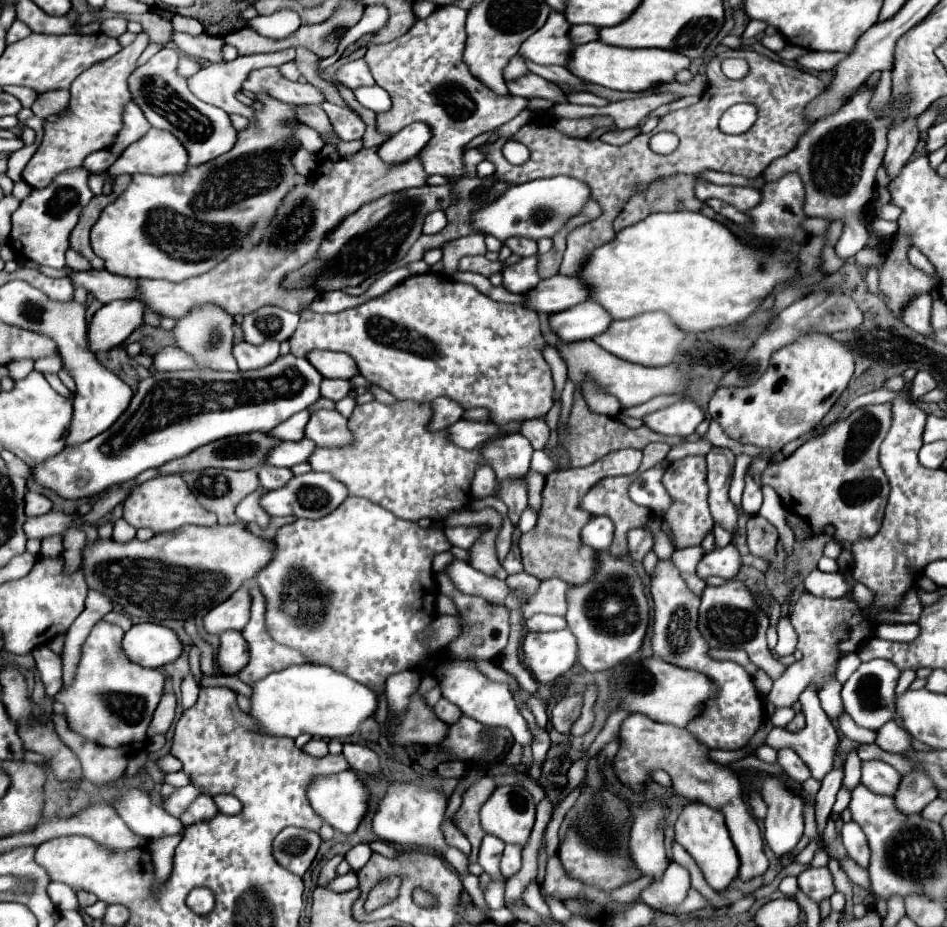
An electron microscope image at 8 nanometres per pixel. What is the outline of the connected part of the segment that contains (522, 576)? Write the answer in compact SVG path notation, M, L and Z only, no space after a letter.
M525 571L507 577L507 585L517 593L515 597L519 597L519 595L531 595L537 589L537 583L539 581L533 575L525 573Z

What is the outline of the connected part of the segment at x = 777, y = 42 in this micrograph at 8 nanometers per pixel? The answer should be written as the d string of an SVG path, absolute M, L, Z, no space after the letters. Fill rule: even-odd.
M777 33L777 35L765 35L763 39L761 39L761 43L767 47L767 49L771 49L771 51L779 51L779 49L783 49L787 43L785 43L785 39Z

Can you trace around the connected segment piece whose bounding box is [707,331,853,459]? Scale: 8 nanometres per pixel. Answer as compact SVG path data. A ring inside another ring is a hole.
M807 333L771 355L767 373L751 387L727 387L709 399L709 413L725 435L741 443L769 449L763 459L771 459L785 443L809 433L827 415L837 397L845 391L853 375L853 355L847 345L825 335Z

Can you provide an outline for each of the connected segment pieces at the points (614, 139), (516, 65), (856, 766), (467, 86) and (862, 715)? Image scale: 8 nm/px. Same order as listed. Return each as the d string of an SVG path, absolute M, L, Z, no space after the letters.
M639 127L635 129L629 129L629 131L613 131L613 133L607 133L607 135L601 135L601 141L605 143L611 143L611 145L617 145L617 143L627 143L629 137L635 137L639 135Z
M515 55L511 61L509 61L509 65L505 67L505 81L509 83L509 81L513 81L513 79L519 79L519 77L525 77L525 75L529 75L531 71L527 69L527 61L525 61L525 57L521 57L521 55Z
M855 751L847 753L847 757L845 757L845 779L843 779L843 787L853 789L855 785L859 785L859 769L861 769L861 759L855 755Z
M441 5L427 19L417 19L415 25L395 41L371 45L363 57L377 85L381 85L393 101L387 113L377 115L377 131L395 135L415 121L431 127L433 137L419 151L427 175L459 175L463 147L473 137L511 121L527 107L525 97L497 95L471 73L469 65L463 61L467 41L465 17L465 9Z
M869 661L869 663L861 663L861 667L849 677L849 681L843 685L841 697L843 697L843 705L845 711L853 717L853 721L859 727L865 729L881 729L887 721L893 719L895 715L895 687L897 687L897 679L899 679L899 669L893 667L893 663L889 661Z

